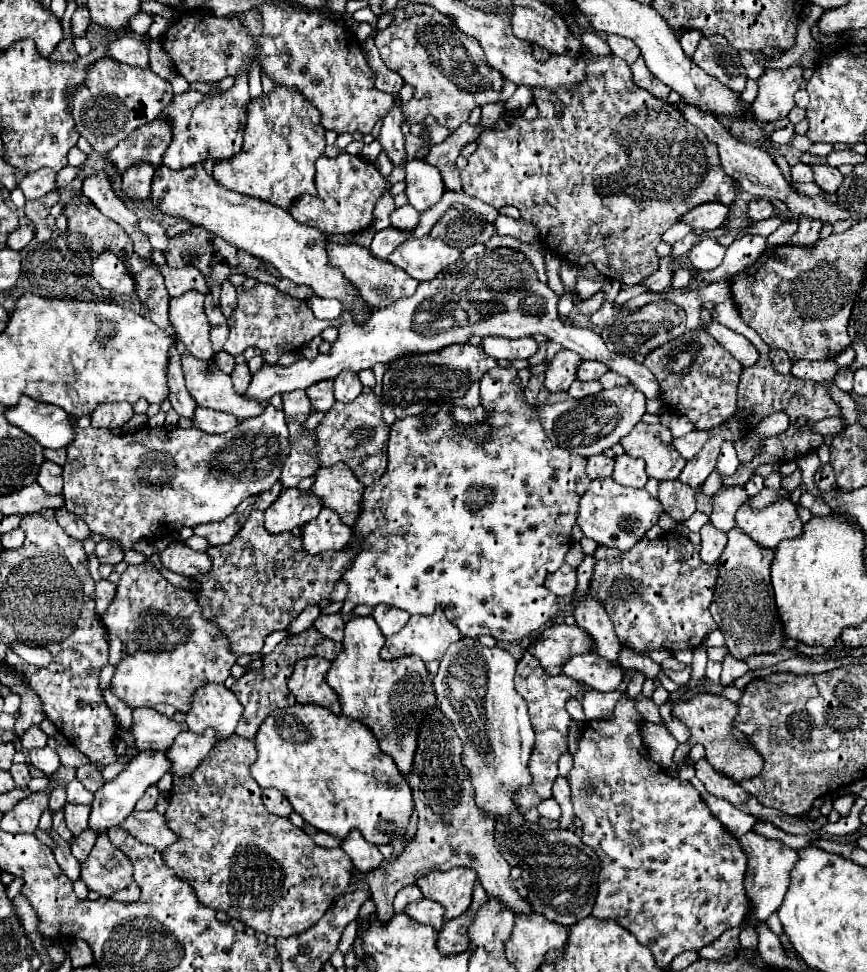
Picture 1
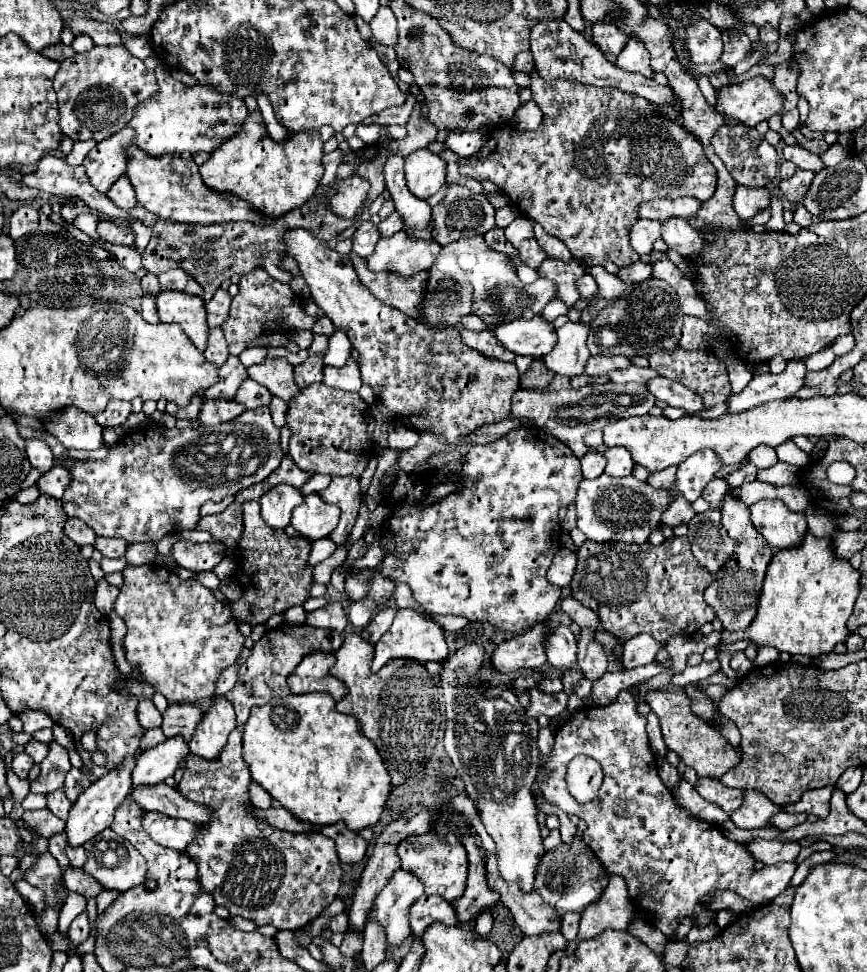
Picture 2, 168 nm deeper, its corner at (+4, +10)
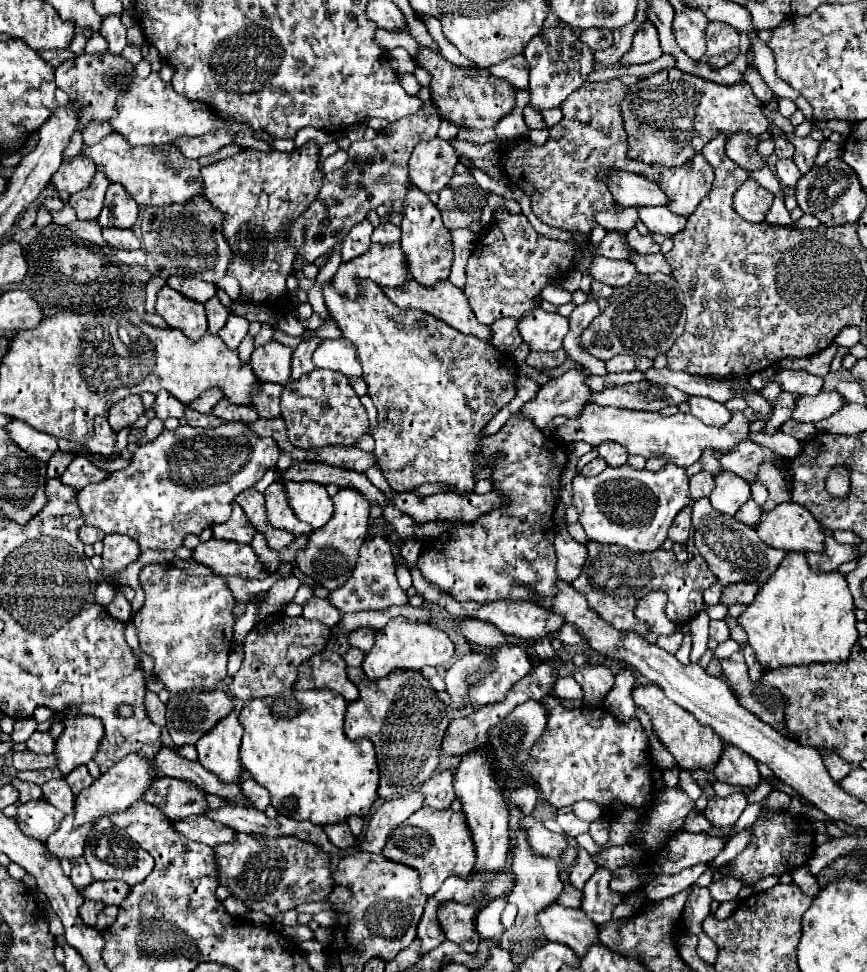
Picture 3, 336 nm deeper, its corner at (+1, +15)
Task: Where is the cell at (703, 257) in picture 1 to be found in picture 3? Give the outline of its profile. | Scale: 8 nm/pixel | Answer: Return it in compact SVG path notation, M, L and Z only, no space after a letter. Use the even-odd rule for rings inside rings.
M636 207L640 221L650 229L650 233L662 233L666 237L674 237L686 225L684 217L676 217L666 207Z

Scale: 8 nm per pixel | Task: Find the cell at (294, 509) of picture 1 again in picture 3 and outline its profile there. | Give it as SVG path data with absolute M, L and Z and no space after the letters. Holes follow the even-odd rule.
M274 481L266 493L266 511L268 511L268 521L276 527L276 529L284 529L290 531L294 535L310 535L312 527L302 523L294 511L290 509L288 501L286 501L286 493L284 493L284 485L282 481Z

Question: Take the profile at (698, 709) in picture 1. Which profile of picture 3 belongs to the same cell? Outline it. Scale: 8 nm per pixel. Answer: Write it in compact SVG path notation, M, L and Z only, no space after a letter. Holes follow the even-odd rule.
M638 685L632 691L632 699L638 707L642 707L650 719L652 719L652 727L654 733L658 735L660 743L664 743L664 747L668 749L668 753L676 759L676 763L682 769L714 769L716 761L720 759L720 753L724 749L724 741L718 737L718 733L708 727L708 725L700 725L696 721L696 717L692 717L692 713L688 713L686 709L680 709L680 705L676 705L674 701L668 701L668 697L664 697L662 689L656 689L656 685Z

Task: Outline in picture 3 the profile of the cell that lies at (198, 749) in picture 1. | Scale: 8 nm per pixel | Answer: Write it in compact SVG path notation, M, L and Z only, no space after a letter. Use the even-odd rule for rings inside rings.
M124 757L114 767L110 767L106 773L102 773L88 789L82 789L74 801L74 809L76 809L74 827L80 827L84 823L96 823L98 819L122 813L134 801L138 801L140 793L144 793L144 789L148 789L150 781L154 781L156 777L150 761L152 759L146 759L146 757Z

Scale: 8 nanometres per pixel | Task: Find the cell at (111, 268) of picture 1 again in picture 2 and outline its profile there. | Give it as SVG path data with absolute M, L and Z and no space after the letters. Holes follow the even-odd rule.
M79 214L75 220L73 220L75 226L79 226L93 242L99 242L101 236L97 234L97 220L91 216L91 214Z

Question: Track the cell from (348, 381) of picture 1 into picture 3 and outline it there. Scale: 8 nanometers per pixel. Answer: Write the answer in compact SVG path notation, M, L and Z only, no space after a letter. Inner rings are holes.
M324 339L320 347L312 355L316 367L326 367L344 373L346 377L362 377L362 369L356 357L356 349L352 341L340 339Z

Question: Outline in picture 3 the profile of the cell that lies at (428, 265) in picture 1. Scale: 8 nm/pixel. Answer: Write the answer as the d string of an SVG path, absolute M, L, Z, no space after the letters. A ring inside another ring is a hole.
M400 243L370 245L364 255L342 263L332 277L332 287L348 299L358 299L362 279L370 279L380 287L404 285L404 251Z

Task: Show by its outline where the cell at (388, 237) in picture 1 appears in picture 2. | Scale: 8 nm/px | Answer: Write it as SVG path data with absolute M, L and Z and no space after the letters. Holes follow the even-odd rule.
M365 222L353 234L353 252L359 254L361 258L367 258L373 254L377 240L379 240L379 228L373 222Z

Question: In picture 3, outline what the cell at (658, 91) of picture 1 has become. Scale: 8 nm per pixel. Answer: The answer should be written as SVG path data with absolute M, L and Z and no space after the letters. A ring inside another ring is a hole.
M646 21L634 33L630 51L622 57L620 63L624 63L624 65L650 63L650 61L658 59L660 55L662 55L662 49L660 49L660 41L658 41L658 31L650 21Z

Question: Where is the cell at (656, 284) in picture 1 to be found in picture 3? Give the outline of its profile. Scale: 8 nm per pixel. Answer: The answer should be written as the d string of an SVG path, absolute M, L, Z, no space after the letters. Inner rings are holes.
M594 257L592 265L588 267L588 275L594 281L606 283L610 287L624 287L638 277L636 267L630 265L630 261L614 261L606 257Z

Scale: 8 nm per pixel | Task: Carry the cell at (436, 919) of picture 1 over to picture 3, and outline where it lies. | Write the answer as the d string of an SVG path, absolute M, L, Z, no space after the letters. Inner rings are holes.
M448 901L440 907L440 925L448 941L458 943L470 955L478 951L480 935L476 931L476 909Z

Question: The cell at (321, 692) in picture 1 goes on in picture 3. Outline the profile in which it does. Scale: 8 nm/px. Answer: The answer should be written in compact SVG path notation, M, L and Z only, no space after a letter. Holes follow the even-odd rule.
M330 649L316 653L304 661L304 665L300 665L294 689L332 689L340 693L348 703L358 699L358 689L346 675L344 659Z

